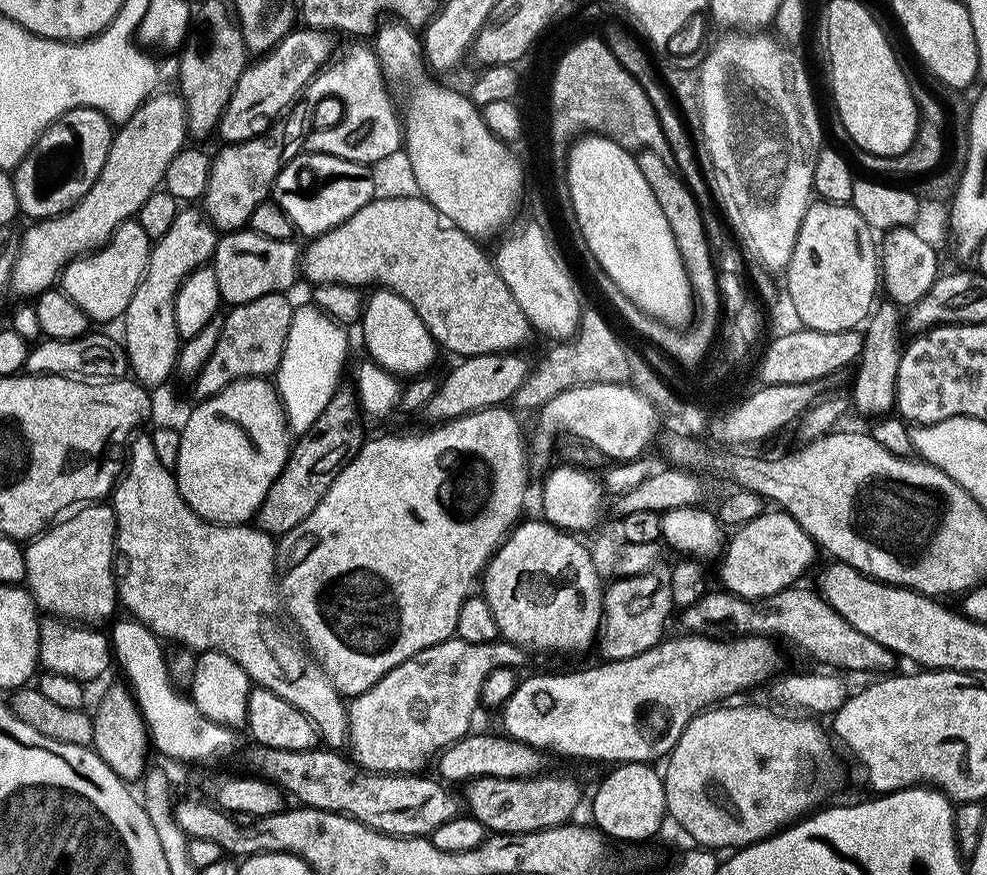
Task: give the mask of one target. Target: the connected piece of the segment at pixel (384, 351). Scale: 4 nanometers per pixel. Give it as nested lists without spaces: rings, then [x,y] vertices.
[[[376,290],[371,297],[367,297],[364,305],[364,344],[368,347],[371,363],[387,372],[391,372],[397,378],[420,378],[436,364],[436,352],[438,345],[430,330],[418,318],[414,306],[406,302],[398,293],[391,290]]]

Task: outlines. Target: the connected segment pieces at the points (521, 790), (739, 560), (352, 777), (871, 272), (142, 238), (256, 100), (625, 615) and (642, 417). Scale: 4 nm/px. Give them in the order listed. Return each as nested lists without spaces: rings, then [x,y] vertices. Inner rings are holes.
[[[550,772],[522,779],[476,779],[469,781],[465,790],[464,802],[469,815],[495,835],[560,828],[575,817],[582,802],[582,790],[572,777]]]
[[[783,510],[765,513],[763,516],[754,519],[744,527],[741,527],[733,536],[734,540],[729,541],[722,563],[722,582],[725,591],[732,595],[742,597],[744,600],[764,600],[766,597],[774,597],[782,591],[795,587],[813,566],[818,553],[818,545],[799,526],[794,517]]]
[[[253,747],[252,764],[265,781],[278,785],[285,793],[297,796],[306,808],[349,816],[375,832],[387,836],[422,836],[430,838],[438,826],[458,820],[462,815],[461,797],[451,792],[439,779],[427,780],[423,774],[377,774],[365,772],[340,757],[336,750],[291,752]]]
[[[813,202],[802,222],[786,279],[786,296],[797,308],[807,331],[857,331],[871,317],[877,303],[876,291],[882,288],[877,237],[862,214],[849,205]]]
[[[139,222],[124,224],[103,248],[73,260],[64,269],[62,291],[88,315],[89,321],[119,321],[130,310],[130,302],[146,274],[153,243]]]
[[[294,30],[289,34],[277,48],[271,52],[261,55],[257,62],[249,63],[248,68],[242,74],[234,94],[224,111],[224,117],[220,120],[218,136],[224,139],[225,145],[245,144],[246,142],[259,140],[268,135],[274,122],[279,121],[299,100],[301,93],[306,87],[319,77],[320,73],[328,67],[333,59],[332,52],[333,37],[326,32],[314,32],[311,30]]]
[[[653,570],[645,576],[623,577],[607,591],[604,607],[604,623],[598,637],[598,649],[605,661],[638,658],[659,644],[664,643],[672,611],[678,606],[676,586],[672,583],[672,572]]]
[[[606,384],[572,388],[541,408],[538,417],[536,444],[544,452],[551,450],[555,436],[569,432],[585,440],[590,447],[597,448],[602,455],[609,456],[610,461],[629,462],[640,459],[649,451],[647,448],[656,436],[658,411],[631,386]]]

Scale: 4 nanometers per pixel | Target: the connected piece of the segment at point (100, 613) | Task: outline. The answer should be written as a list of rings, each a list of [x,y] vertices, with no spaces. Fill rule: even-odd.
[[[97,502],[81,507],[72,515],[27,545],[26,587],[31,592],[33,600],[45,613],[55,614],[60,618],[69,618],[74,622],[108,620],[115,614],[116,607],[119,609],[122,604],[118,587],[116,511],[107,503]]]

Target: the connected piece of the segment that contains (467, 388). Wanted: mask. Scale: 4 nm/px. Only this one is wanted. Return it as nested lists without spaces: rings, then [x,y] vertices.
[[[486,354],[465,359],[452,374],[437,387],[436,397],[428,404],[427,415],[433,416],[433,421],[447,422],[466,416],[470,412],[481,412],[487,408],[503,408],[511,403],[526,382],[530,365],[520,354]]]

